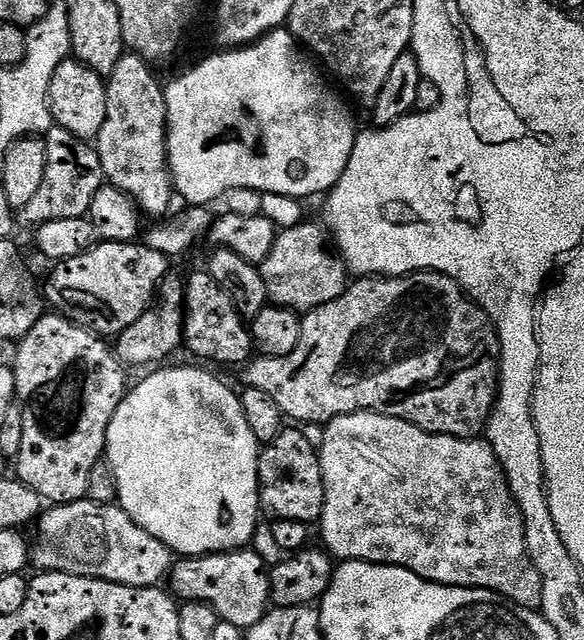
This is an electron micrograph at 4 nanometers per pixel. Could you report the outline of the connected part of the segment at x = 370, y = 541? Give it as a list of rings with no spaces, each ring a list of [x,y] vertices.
[[[357,410],[354,414],[345,414],[325,423],[322,434],[322,446],[318,450],[318,459],[324,480],[324,512],[320,519],[322,526],[321,545],[335,559],[342,562],[375,562],[381,566],[399,566],[405,570],[416,572],[429,582],[441,586],[463,586],[473,590],[494,590],[505,598],[529,610],[541,611],[544,600],[544,584],[540,580],[540,572],[536,572],[536,564],[528,556],[526,537],[524,536],[524,520],[516,500],[510,495],[508,480],[502,471],[500,460],[496,460],[496,452],[492,452],[490,443],[473,438],[453,438],[443,434],[429,434],[399,418],[373,414],[370,410]]]

